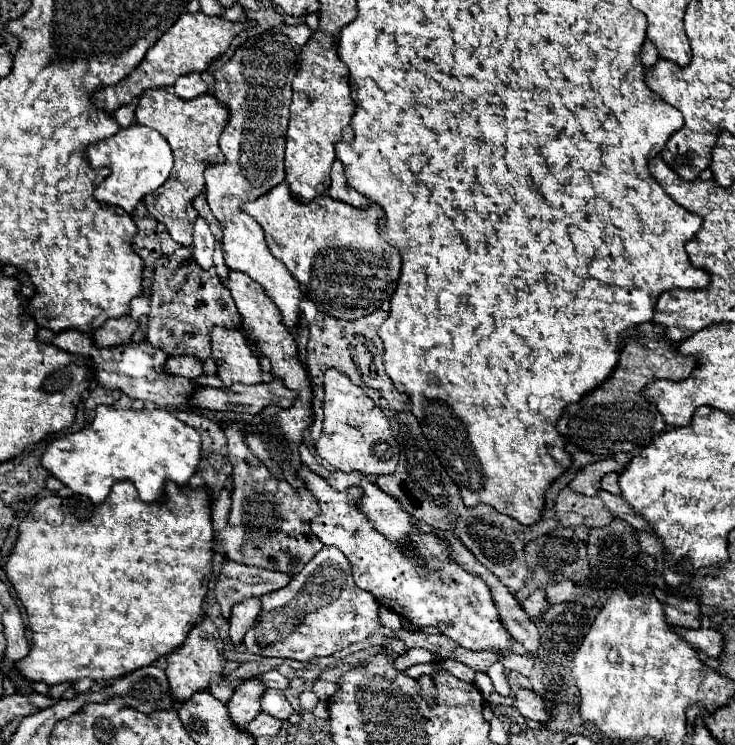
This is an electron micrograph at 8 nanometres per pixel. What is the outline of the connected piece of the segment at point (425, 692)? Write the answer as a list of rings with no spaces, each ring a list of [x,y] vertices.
[[[422,675],[422,677],[418,677],[416,681],[418,681],[420,695],[426,699],[426,703],[430,703],[430,707],[434,707],[434,703],[436,703],[436,697],[434,697],[434,693],[436,693],[436,685],[434,685],[432,675]]]

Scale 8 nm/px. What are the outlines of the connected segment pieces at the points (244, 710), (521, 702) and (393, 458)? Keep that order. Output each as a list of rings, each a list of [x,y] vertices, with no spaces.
[[[250,679],[250,681],[242,683],[234,691],[234,695],[226,703],[226,707],[228,707],[228,715],[230,715],[232,723],[238,729],[246,729],[248,723],[258,715],[260,699],[262,699],[264,691],[266,691],[266,687],[260,681],[256,681],[256,679]]]
[[[520,689],[514,697],[514,707],[526,719],[534,719],[542,723],[548,719],[548,713],[544,711],[544,705],[542,705],[542,697],[538,697],[534,691]]]
[[[326,369],[324,375],[324,427],[322,427],[322,437],[316,443],[316,453],[330,463],[334,469],[340,471],[360,471],[364,475],[388,475],[394,473],[396,463],[398,463],[398,443],[392,435],[390,423],[382,409],[364,393],[362,387],[354,385],[346,375],[342,375],[338,369]]]

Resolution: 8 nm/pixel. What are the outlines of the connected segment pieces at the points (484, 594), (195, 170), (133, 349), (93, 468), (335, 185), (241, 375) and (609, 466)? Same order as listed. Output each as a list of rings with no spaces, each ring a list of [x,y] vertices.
[[[306,465],[298,471],[298,475],[306,479],[306,487],[314,493],[322,509],[322,513],[312,521],[314,535],[322,539],[324,545],[336,545],[350,559],[352,575],[360,589],[370,591],[380,605],[396,611],[416,627],[436,627],[440,633],[448,635],[466,649],[500,651],[510,647],[510,635],[498,617],[488,585],[458,567],[450,559],[450,549],[446,543],[424,531],[412,537],[418,545],[418,555],[430,567],[428,571],[422,571],[408,563],[408,559],[402,555],[402,549],[378,533],[374,525],[358,511],[354,505],[362,495],[358,487],[350,487],[348,491],[338,493],[324,479],[320,479],[320,475],[314,475]]]
[[[150,89],[140,97],[138,109],[136,109],[136,123],[152,127],[160,135],[164,135],[164,139],[168,141],[168,145],[172,147],[172,153],[174,153],[174,169],[172,169],[170,177],[166,179],[166,183],[158,189],[158,193],[154,191],[152,195],[148,195],[144,199],[144,205],[146,205],[150,217],[154,217],[156,221],[166,225],[170,237],[176,243],[190,247],[192,245],[192,227],[198,217],[192,201],[196,195],[200,195],[204,191],[204,169],[206,169],[208,161],[224,159],[224,155],[218,147],[218,137],[228,123],[228,109],[220,101],[216,101],[216,97],[210,93],[206,93],[198,99],[190,99],[190,101],[182,101],[168,89],[164,89],[164,97],[160,97],[160,99],[156,97],[156,93],[160,95],[160,91]]]
[[[40,329],[36,333],[36,339],[42,343],[50,343],[56,345],[60,349],[64,349],[70,355],[76,355],[84,361],[90,363],[92,367],[92,375],[96,377],[96,381],[106,387],[106,389],[120,389],[122,393],[126,393],[130,399],[142,399],[142,401],[154,401],[158,407],[164,405],[178,405],[178,407],[188,407],[188,397],[190,391],[194,391],[194,387],[198,387],[194,381],[184,379],[184,377],[174,377],[168,375],[164,371],[164,363],[168,359],[168,355],[156,347],[152,347],[150,343],[128,343],[122,345],[122,353],[120,347],[112,347],[112,349],[98,349],[92,345],[92,339],[84,333],[78,333],[74,329],[62,331],[62,333],[52,333],[50,329]]]
[[[98,405],[94,421],[78,433],[58,437],[44,453],[42,465],[50,471],[50,475],[60,479],[74,493],[86,495],[94,503],[102,503],[116,481],[132,481],[144,503],[164,503],[166,483],[172,481],[178,487],[186,487],[190,477],[198,471],[200,459],[202,459],[202,439],[198,431],[176,419],[172,413],[164,409],[132,411],[132,409],[114,409],[114,407]]]
[[[336,159],[334,165],[332,165],[332,185],[328,189],[328,195],[334,197],[336,201],[344,201],[352,207],[358,207],[358,209],[366,209],[370,203],[364,195],[360,195],[356,189],[352,189],[346,181],[346,175],[344,175],[344,167],[342,163]]]
[[[214,327],[212,331],[212,359],[224,387],[234,383],[256,385],[262,381],[262,369],[248,341],[240,331]]]
[[[602,459],[602,461],[590,463],[584,469],[576,471],[576,475],[568,487],[582,495],[596,495],[600,491],[600,479],[610,471],[618,473],[618,471],[622,471],[622,467],[618,467],[618,463],[614,459]]]

